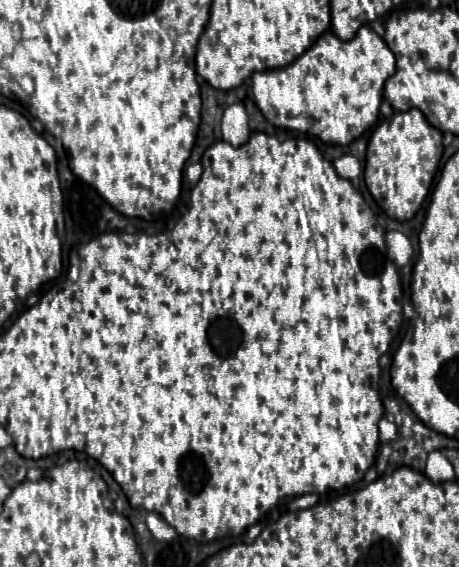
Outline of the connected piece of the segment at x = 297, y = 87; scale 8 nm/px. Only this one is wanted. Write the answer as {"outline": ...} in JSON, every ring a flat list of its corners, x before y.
{"outline":[[363,25,353,41,339,41,333,33,323,33,313,47,309,47,297,61,283,69,255,73,251,77,253,95,263,117,283,129,293,129,301,133,309,133,319,137,325,143,333,145,349,145,353,139,359,139,365,131,369,131,379,119,379,107,383,99,385,81,395,73,395,57,385,45,385,41,369,31,369,25]]}

